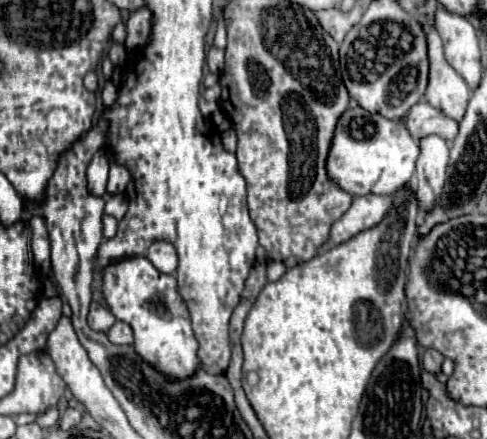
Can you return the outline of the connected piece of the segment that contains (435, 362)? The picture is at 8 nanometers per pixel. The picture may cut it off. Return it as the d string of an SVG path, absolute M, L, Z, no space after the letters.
M426 349L424 359L422 359L422 367L430 373L440 373L440 367L444 363L444 355L436 349Z

